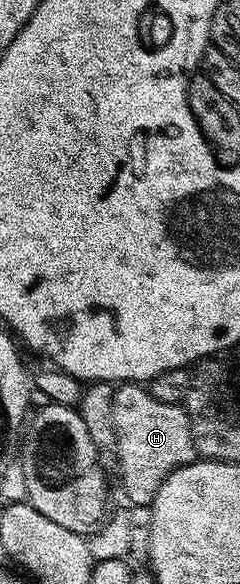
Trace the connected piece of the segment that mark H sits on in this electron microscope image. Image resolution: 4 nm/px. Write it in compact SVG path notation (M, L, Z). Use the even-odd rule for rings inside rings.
M123 381L115 387L113 425L117 433L113 455L119 458L119 483L123 486L123 495L135 507L150 508L163 482L178 467L196 462L197 452L187 408L157 401L146 386Z

